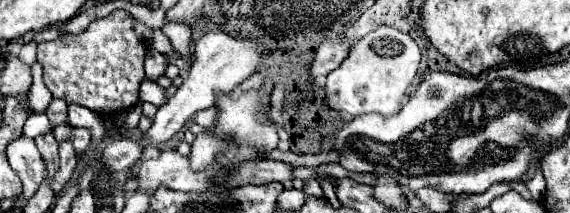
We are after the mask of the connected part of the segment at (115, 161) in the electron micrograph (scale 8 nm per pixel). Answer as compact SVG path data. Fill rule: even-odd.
M120 137L106 145L106 149L102 151L102 161L110 171L124 171L124 169L136 167L136 163L140 161L140 155L142 155L142 149L136 141L128 137Z

